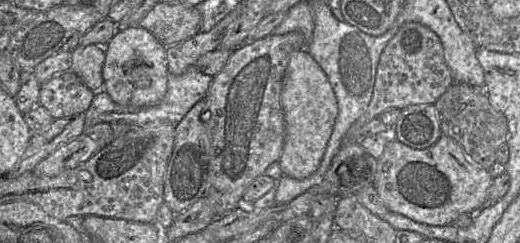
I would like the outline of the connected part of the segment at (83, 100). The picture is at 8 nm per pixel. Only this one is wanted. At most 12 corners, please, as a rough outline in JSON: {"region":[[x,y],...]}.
{"region":[[72,71],[40,86],[53,119],[85,113],[95,93]]}

